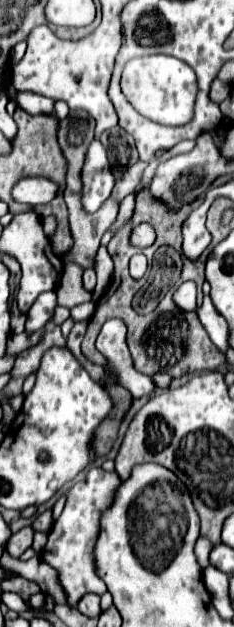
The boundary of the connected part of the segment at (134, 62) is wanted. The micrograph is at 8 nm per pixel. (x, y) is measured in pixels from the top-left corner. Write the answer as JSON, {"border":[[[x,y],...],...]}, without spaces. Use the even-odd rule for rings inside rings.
{"border":[[[151,55],[141,59],[131,59],[121,75],[121,91],[127,101],[145,117],[161,125],[185,125],[193,113],[193,101],[197,93],[195,73],[187,65],[169,55]]]}

